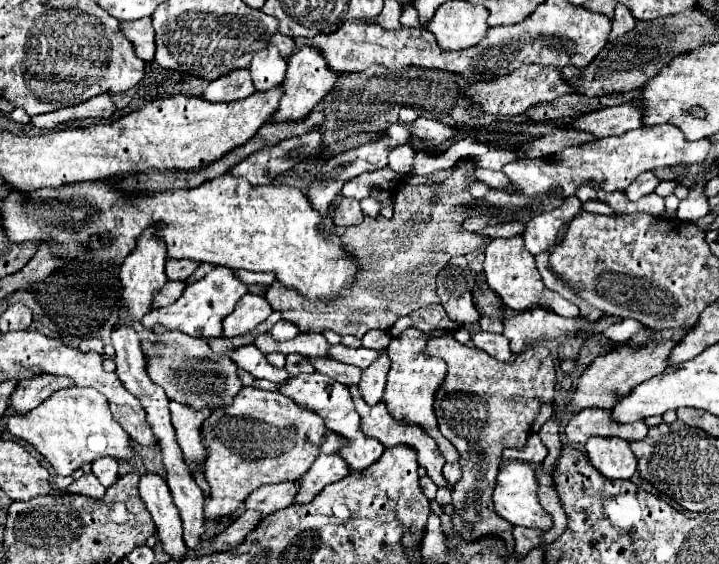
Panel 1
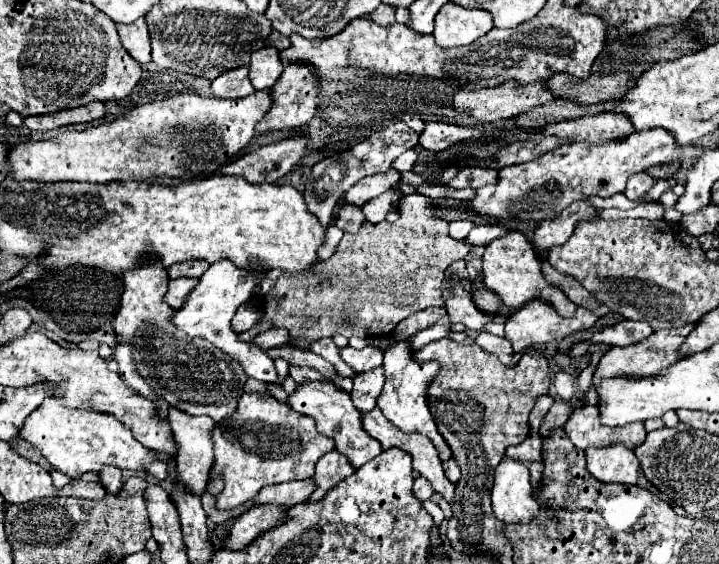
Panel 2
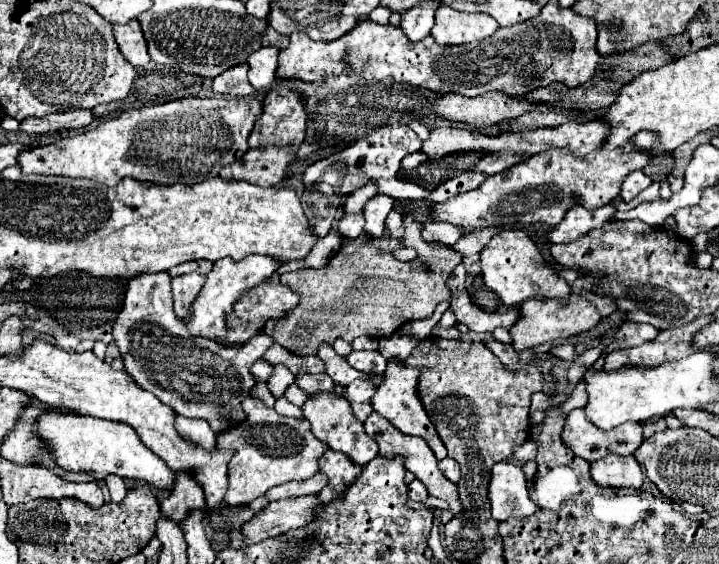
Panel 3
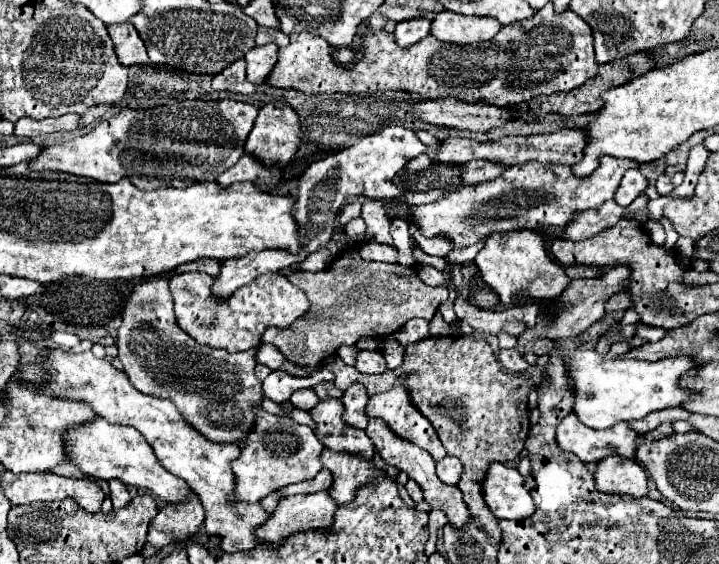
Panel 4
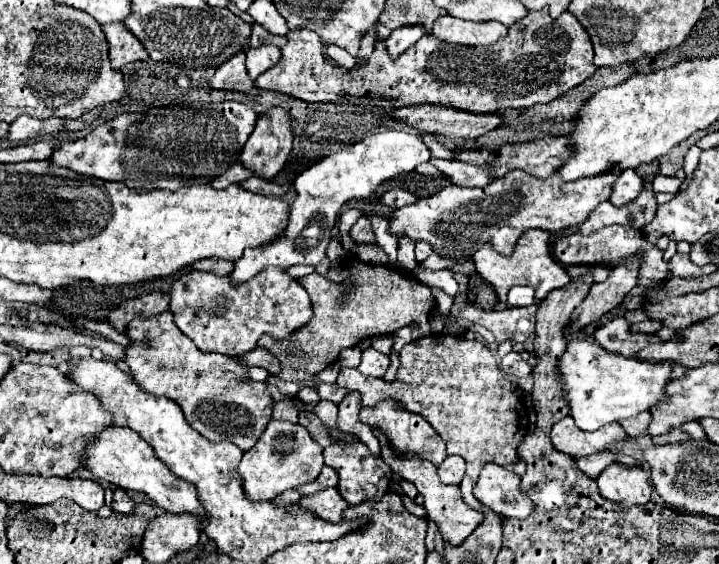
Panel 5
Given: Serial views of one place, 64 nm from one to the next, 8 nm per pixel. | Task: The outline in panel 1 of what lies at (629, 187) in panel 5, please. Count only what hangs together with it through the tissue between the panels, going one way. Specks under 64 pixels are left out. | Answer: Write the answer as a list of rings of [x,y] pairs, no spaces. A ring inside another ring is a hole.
[[[642,172],[642,174],[632,182],[632,186],[626,190],[626,196],[628,196],[632,202],[636,202],[638,198],[654,192],[658,184],[660,184],[660,180],[658,180],[652,172]]]

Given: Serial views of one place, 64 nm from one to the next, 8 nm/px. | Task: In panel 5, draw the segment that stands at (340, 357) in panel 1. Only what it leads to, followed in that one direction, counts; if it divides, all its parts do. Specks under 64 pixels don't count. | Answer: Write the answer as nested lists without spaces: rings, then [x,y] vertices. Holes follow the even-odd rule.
[[[372,346],[362,352],[362,362],[360,362],[360,366],[358,366],[360,372],[364,372],[364,374],[368,374],[368,376],[378,376],[378,378],[382,378],[384,372],[386,372],[386,368],[388,368],[388,356],[386,356],[386,354],[374,350]]]

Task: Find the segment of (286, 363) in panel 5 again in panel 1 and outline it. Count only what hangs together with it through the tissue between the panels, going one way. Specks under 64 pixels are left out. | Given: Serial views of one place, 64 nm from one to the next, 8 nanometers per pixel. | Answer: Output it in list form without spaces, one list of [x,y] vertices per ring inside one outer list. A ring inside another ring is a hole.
[[[458,160],[452,168],[450,178],[442,184],[418,184],[400,182],[394,192],[394,216],[376,218],[364,216],[358,226],[348,228],[342,234],[348,252],[354,252],[360,260],[360,276],[356,284],[332,302],[304,300],[298,292],[284,288],[274,282],[268,288],[266,300],[288,322],[294,322],[302,332],[334,330],[336,334],[352,334],[362,338],[368,330],[390,330],[392,324],[418,308],[438,304],[436,296],[436,274],[444,264],[458,254],[470,254],[490,242],[488,236],[464,230],[462,224],[468,218],[470,204],[476,200],[470,194],[470,186],[476,182],[468,176],[476,164],[472,160]],[[440,192],[440,194],[438,194]]]

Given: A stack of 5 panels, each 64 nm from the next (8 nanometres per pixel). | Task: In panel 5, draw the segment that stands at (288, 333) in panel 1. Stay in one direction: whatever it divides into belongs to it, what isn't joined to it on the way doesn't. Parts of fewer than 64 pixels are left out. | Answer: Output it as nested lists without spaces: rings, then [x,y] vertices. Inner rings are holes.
[[[172,312],[144,318],[136,316],[128,324],[126,338],[130,344],[124,348],[124,362],[142,392],[166,396],[174,400],[188,424],[212,442],[232,442],[242,450],[250,450],[264,432],[272,412],[272,398],[262,382],[248,380],[248,366],[236,356],[228,358],[218,352],[200,352],[196,344],[176,328]]]

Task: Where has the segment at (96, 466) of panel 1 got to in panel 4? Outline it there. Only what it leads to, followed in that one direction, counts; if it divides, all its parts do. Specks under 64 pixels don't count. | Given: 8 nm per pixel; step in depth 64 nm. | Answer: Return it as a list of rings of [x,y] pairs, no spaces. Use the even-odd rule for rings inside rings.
[[[108,480],[108,488],[110,488],[110,498],[114,508],[122,508],[130,502],[130,494],[126,490],[126,484],[120,480]]]

